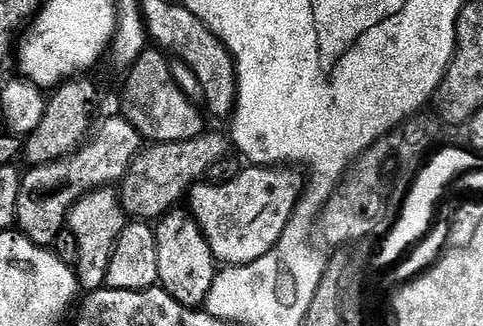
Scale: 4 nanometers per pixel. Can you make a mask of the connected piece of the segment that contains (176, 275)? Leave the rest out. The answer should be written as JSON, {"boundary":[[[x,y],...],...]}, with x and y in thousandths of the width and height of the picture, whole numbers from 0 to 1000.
{"boundary":[[[358,660],[344,663],[337,687],[342,693],[329,702],[329,748],[331,748],[331,883],[344,887],[354,908],[360,911],[360,926],[366,936],[389,936],[393,942],[422,939],[429,905],[437,893],[437,880],[453,856],[453,804],[441,779],[441,761],[433,752],[433,733],[424,724],[422,702],[408,684],[406,675],[389,672],[391,678],[364,678]]]}

